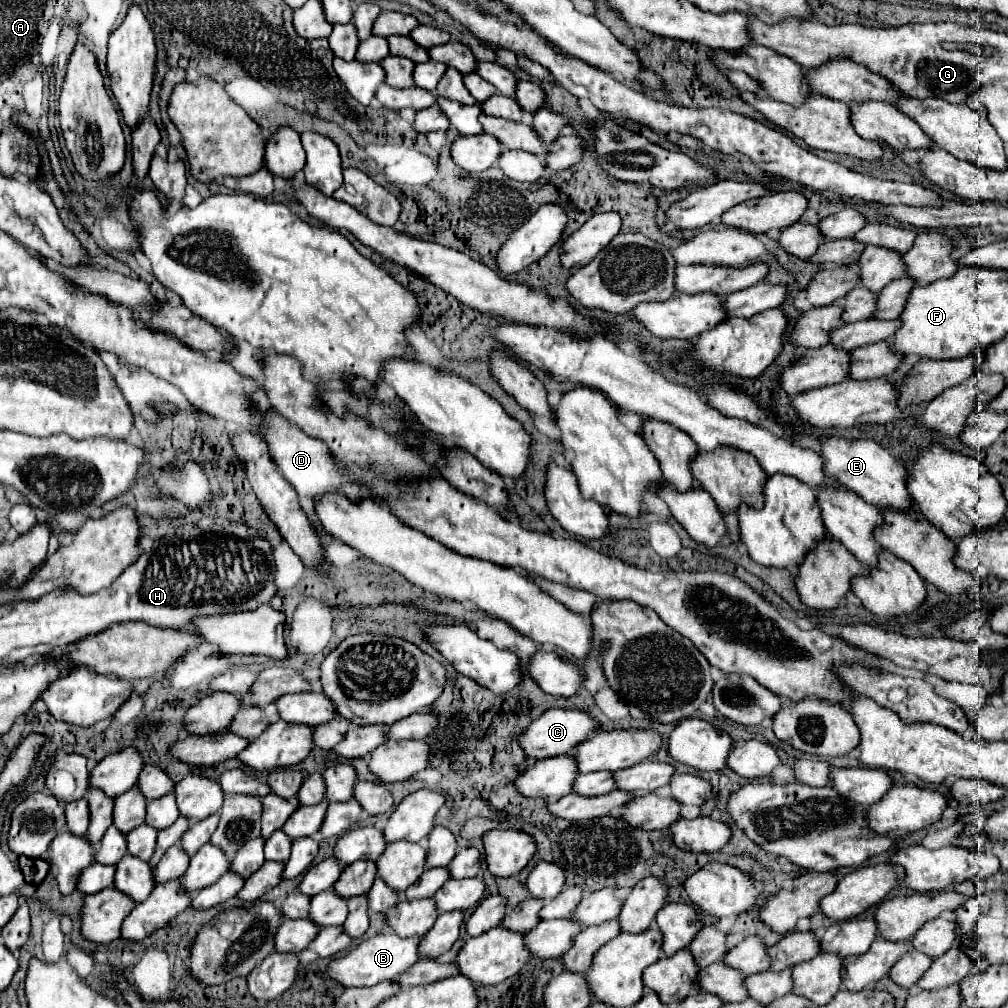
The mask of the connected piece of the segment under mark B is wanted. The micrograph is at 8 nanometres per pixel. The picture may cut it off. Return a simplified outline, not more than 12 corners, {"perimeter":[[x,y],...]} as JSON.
{"perimeter":[[392,931],[328,965],[344,987],[396,981],[420,959],[422,937]]}

